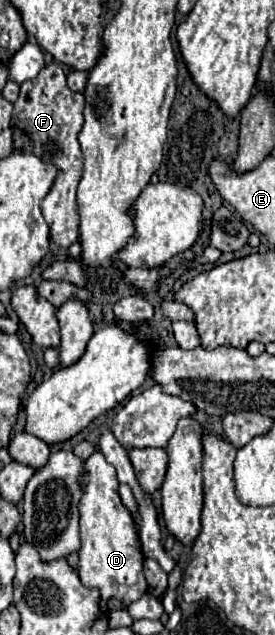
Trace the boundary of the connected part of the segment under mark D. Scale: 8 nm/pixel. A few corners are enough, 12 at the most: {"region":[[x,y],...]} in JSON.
{"region":[[97,450],[81,478],[79,578],[123,604],[147,592],[115,468]]}

